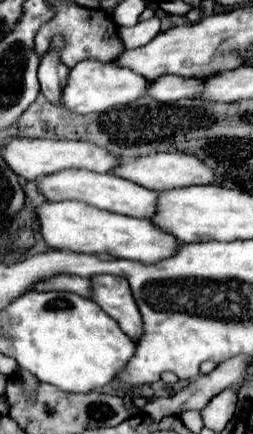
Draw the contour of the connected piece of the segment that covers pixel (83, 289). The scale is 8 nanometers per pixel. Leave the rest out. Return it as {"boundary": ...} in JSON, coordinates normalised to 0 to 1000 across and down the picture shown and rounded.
{"boundary":[[[249,631],[249,636],[209,636],[209,641],[146,650],[138,668],[146,673],[178,673],[178,668],[241,668],[249,673],[257,668],[257,673],[289,673],[289,677],[360,687],[360,645],[289,636],[289,631]]]}

